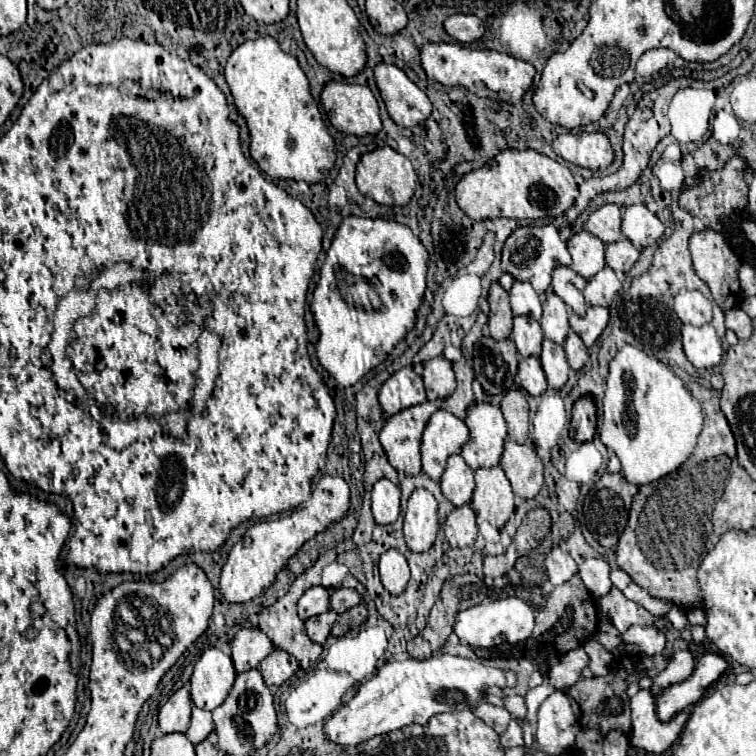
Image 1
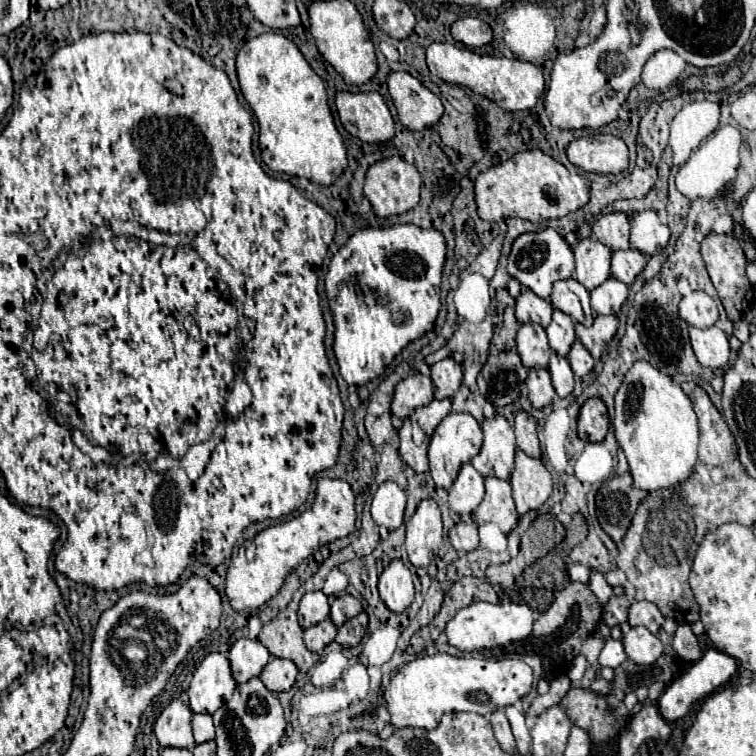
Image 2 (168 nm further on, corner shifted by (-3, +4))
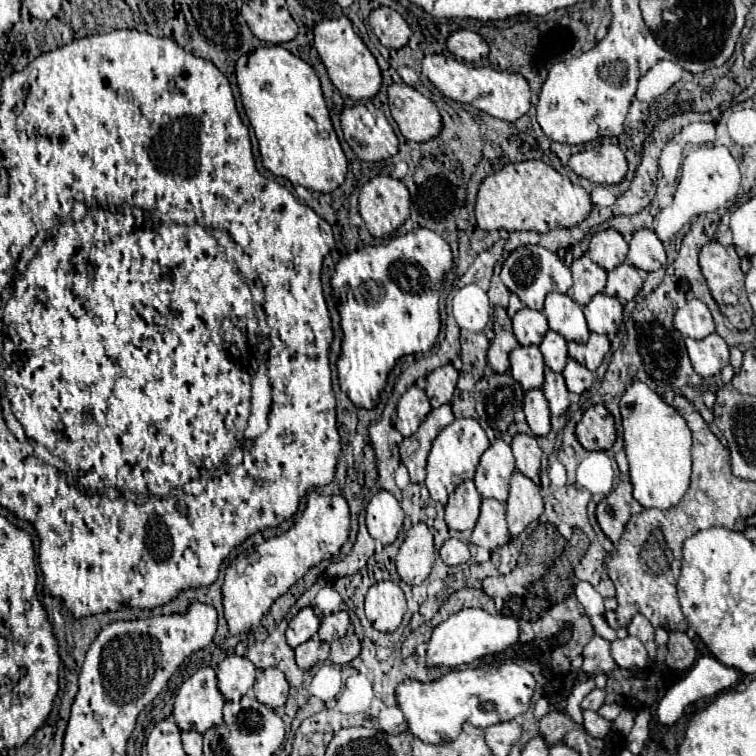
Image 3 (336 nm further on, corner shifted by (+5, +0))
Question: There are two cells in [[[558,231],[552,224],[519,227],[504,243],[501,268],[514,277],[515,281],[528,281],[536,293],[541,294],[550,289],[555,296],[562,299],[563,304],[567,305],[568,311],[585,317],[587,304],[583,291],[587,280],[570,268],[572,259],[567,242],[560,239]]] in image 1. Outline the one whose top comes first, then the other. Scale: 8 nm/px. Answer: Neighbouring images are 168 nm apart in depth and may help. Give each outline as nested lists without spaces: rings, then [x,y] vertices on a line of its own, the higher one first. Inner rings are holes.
[[[552,224],[535,227],[519,227],[506,239],[502,251],[502,269],[514,277],[515,281],[528,281],[536,293],[547,292],[551,288],[554,269],[570,266],[572,259],[567,249],[567,242],[559,237],[558,229]]]
[[[560,266],[554,269],[551,279],[551,292],[562,299],[567,305],[568,311],[576,313],[580,317],[585,317],[587,304],[584,298],[584,288],[587,280],[578,276],[570,266]]]

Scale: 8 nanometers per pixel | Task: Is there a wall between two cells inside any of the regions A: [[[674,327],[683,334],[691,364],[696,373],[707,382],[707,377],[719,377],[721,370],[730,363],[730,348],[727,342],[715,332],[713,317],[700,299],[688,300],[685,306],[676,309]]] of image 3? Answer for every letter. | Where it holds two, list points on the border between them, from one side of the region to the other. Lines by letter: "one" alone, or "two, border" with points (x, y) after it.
A: two, border (714, 332), (710, 332), (699, 339), (689, 336), (685, 337)

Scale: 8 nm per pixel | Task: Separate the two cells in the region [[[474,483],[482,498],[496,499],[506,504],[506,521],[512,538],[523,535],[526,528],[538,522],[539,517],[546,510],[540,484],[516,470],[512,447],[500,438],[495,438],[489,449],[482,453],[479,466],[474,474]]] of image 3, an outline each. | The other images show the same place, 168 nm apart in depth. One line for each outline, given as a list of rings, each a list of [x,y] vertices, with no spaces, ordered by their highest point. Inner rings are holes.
[[[495,438],[489,449],[482,453],[474,474],[478,493],[482,498],[496,499],[506,504],[510,491],[510,479],[515,471],[512,447],[500,438]]]
[[[516,470],[510,479],[506,501],[506,521],[511,537],[523,535],[530,524],[538,522],[545,510],[540,484]]]

